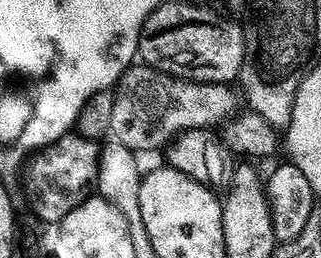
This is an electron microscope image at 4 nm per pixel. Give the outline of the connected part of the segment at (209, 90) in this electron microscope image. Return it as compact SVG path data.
M145 64L131 65L122 73L113 91L110 134L135 152L161 151L184 130L214 128L218 121L227 119L234 106L234 94L230 89L220 82L191 82Z

